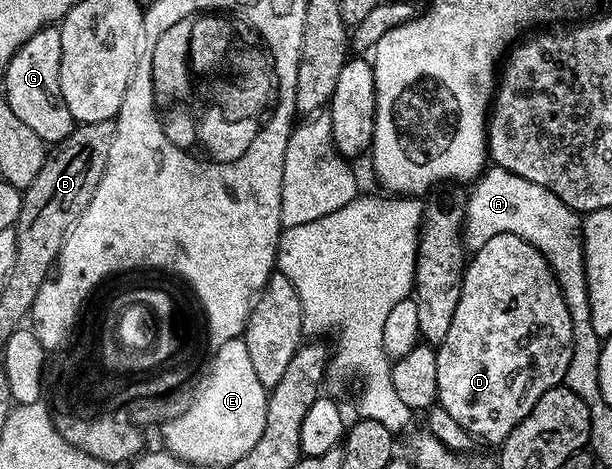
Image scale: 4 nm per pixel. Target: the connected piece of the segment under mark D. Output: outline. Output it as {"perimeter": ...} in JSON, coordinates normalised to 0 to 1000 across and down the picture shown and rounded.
{"perimeter":[[[815,501],[814,505],[801,505],[801,514],[794,514],[786,527],[776,529],[775,542],[778,544],[763,554],[758,574],[758,597],[755,599],[755,633],[748,633],[748,659],[742,659],[742,684],[735,693],[735,704],[729,708],[729,727],[722,727],[716,733],[716,746],[712,748],[712,776],[716,778],[716,838],[712,849],[717,866],[729,872],[729,881],[735,881],[735,889],[742,889],[742,898],[748,898],[748,906],[755,906],[755,915],[761,915],[771,925],[773,938],[783,940],[784,936],[791,945],[810,945],[809,949],[822,947],[827,932],[833,932],[833,923],[859,891],[866,878],[873,872],[873,864],[879,864],[882,849],[892,840],[899,827],[912,825],[920,819],[925,804],[925,787],[931,787],[931,753],[935,751],[935,687],[931,684],[931,659],[925,659],[925,642],[918,633],[918,616],[912,608],[908,586],[902,580],[902,567],[889,552],[889,544],[873,522],[866,522],[853,505],[845,501]]]}

